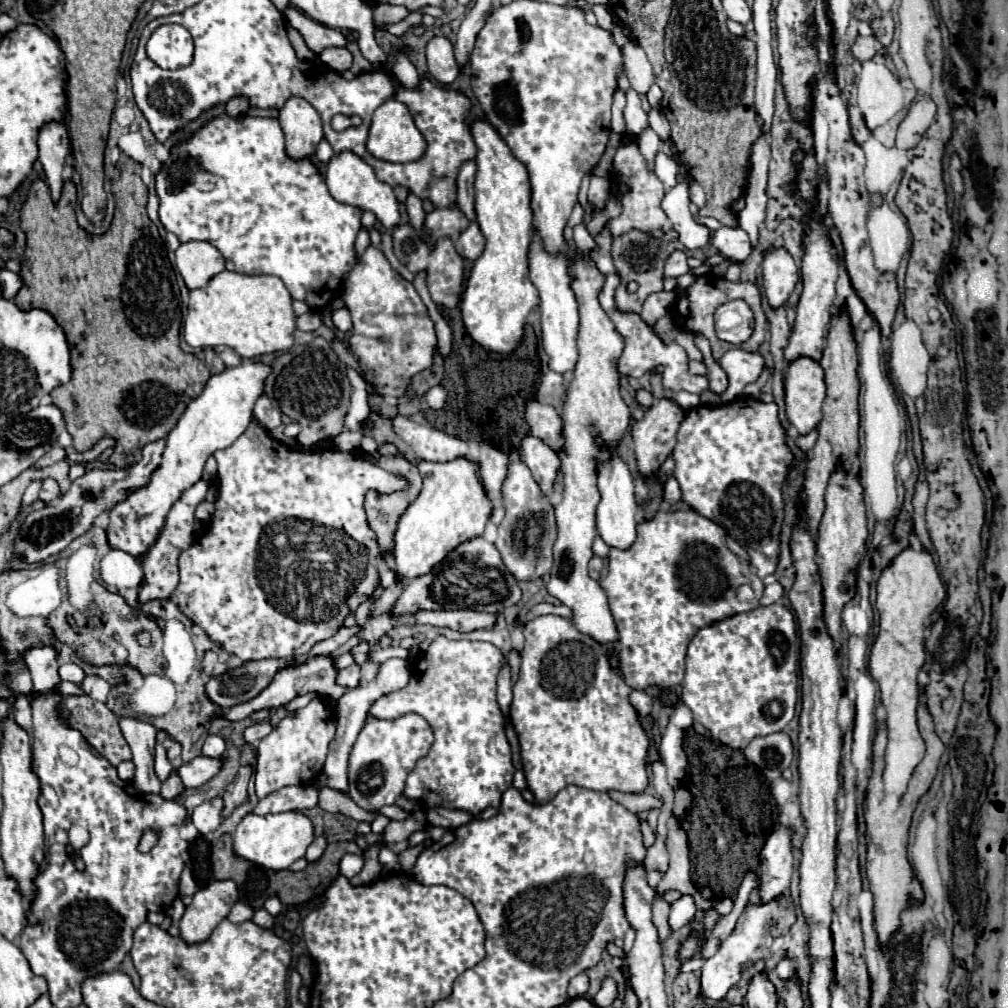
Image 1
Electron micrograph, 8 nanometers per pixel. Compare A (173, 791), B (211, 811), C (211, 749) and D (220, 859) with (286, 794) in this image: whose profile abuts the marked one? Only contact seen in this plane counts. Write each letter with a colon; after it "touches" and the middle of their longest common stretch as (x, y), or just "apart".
A: apart
B: apart
C: apart
D: apart

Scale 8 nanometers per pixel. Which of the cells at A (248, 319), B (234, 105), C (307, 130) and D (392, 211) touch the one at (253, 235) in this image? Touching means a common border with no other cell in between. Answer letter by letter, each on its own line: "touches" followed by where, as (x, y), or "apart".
A: touches (264, 274)
B: touches (236, 116)
C: touches (284, 144)
D: touches (338, 200)

